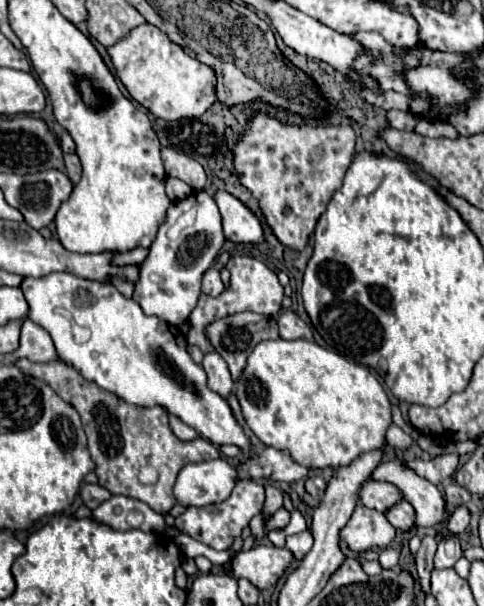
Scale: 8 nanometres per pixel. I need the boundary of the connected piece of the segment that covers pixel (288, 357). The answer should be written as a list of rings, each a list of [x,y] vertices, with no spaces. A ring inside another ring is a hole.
[[[283,338],[259,342],[247,360],[247,368],[235,384],[235,394],[243,408],[247,426],[265,446],[287,450],[297,464],[313,470],[345,468],[361,454],[381,450],[387,444],[385,434],[391,426],[391,402],[379,380],[367,366],[329,352],[315,342],[289,342]]]

